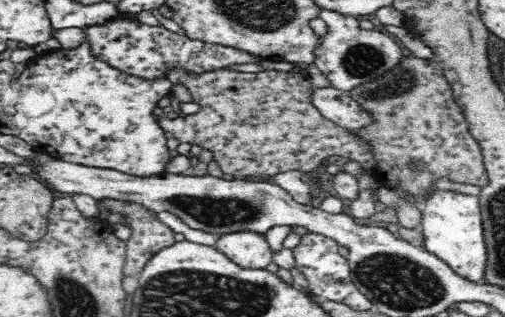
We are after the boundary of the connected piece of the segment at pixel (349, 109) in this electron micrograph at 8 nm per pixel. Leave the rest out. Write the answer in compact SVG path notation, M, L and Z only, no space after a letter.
M333 87L315 88L312 99L315 107L326 119L350 132L361 131L363 127L369 127L374 122L374 115L362 109L347 92L338 91Z

